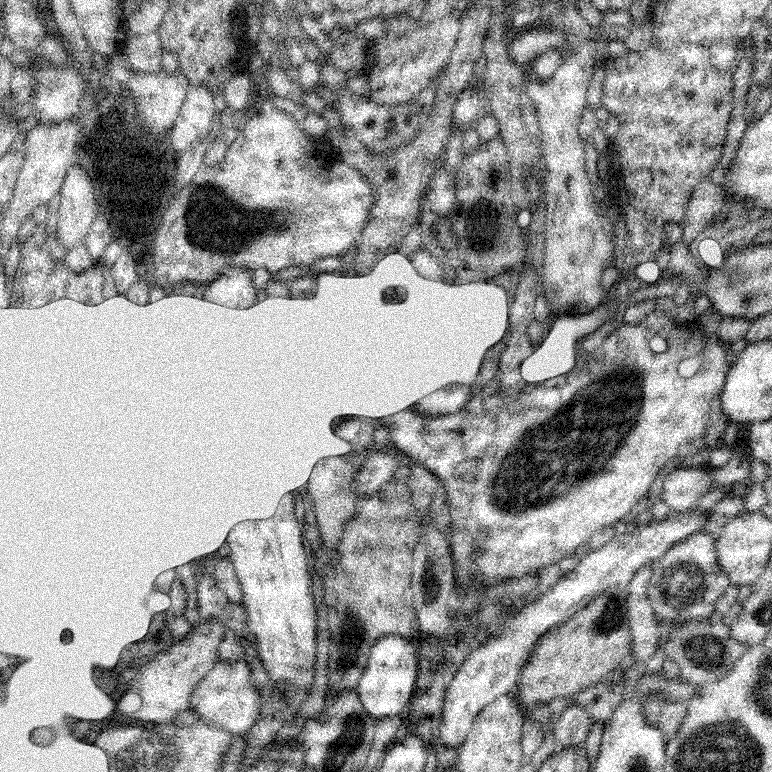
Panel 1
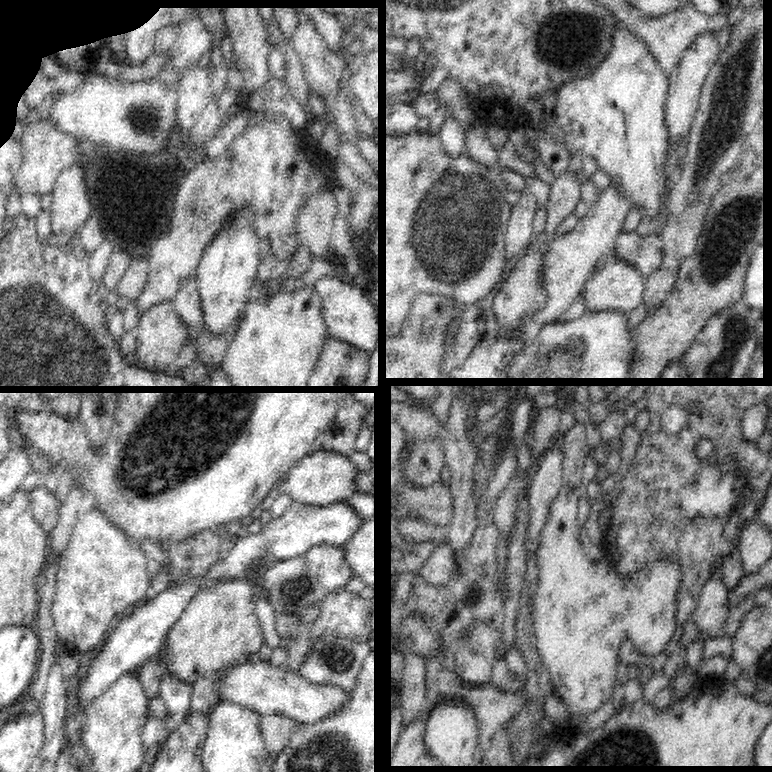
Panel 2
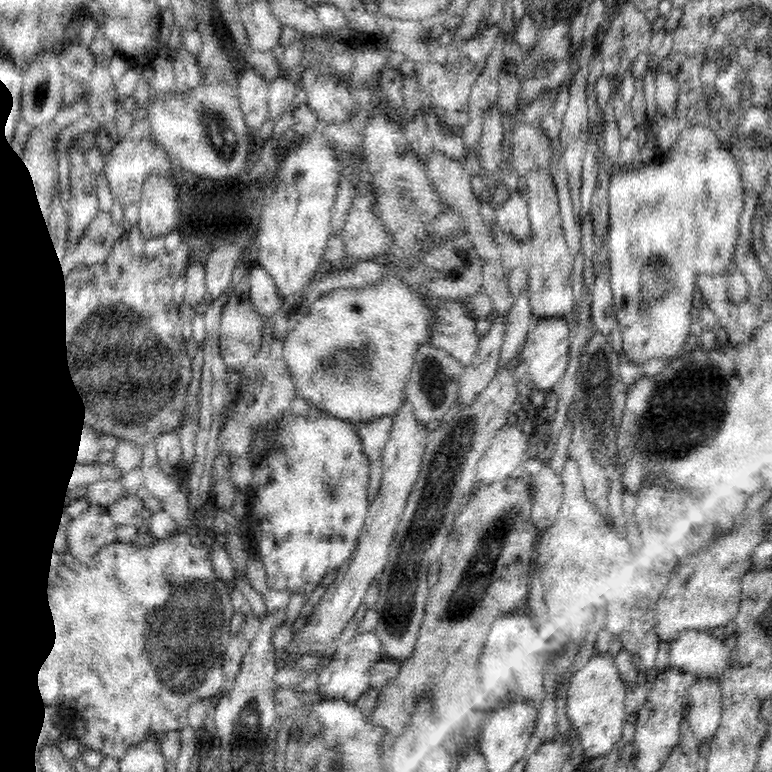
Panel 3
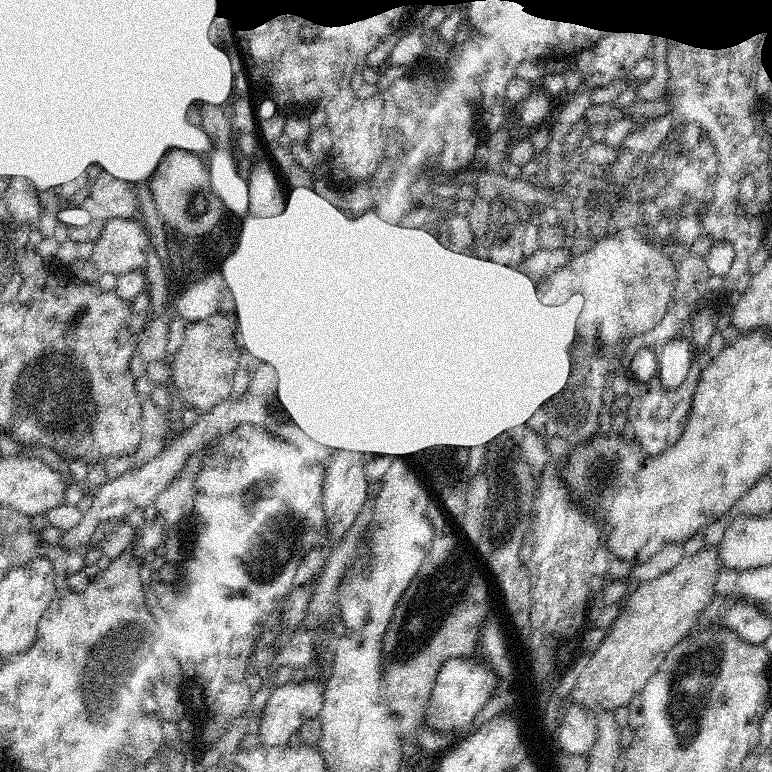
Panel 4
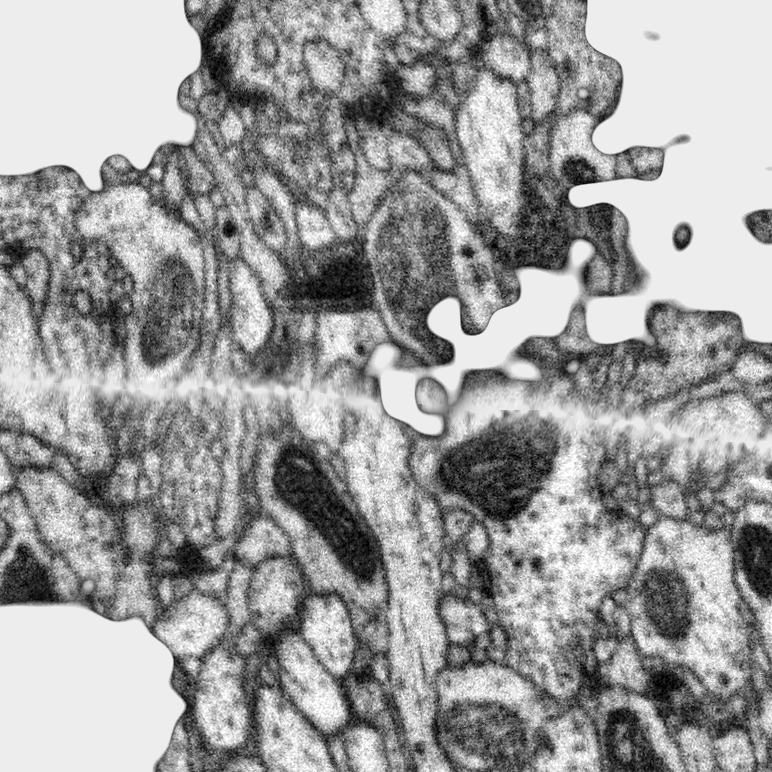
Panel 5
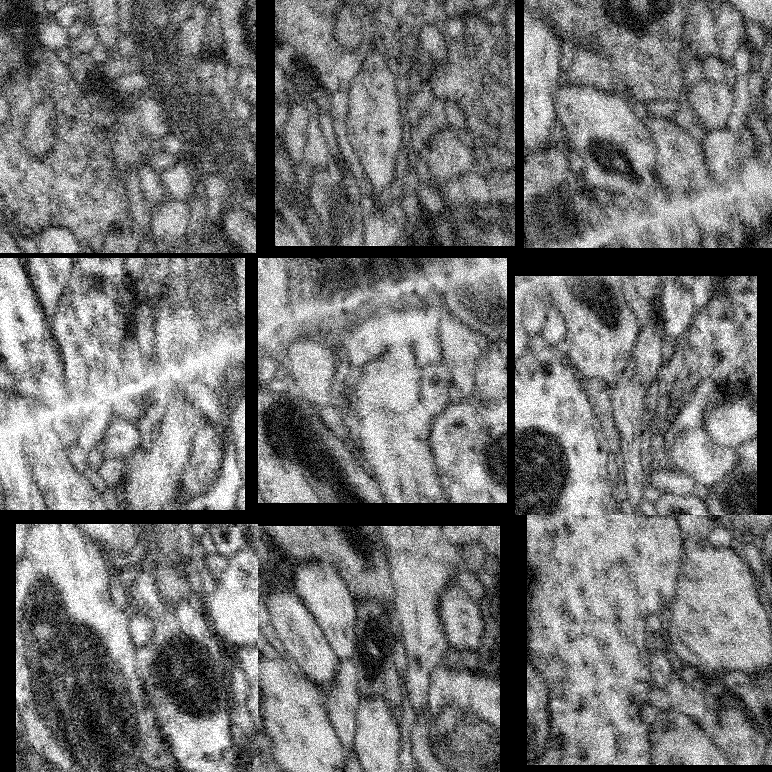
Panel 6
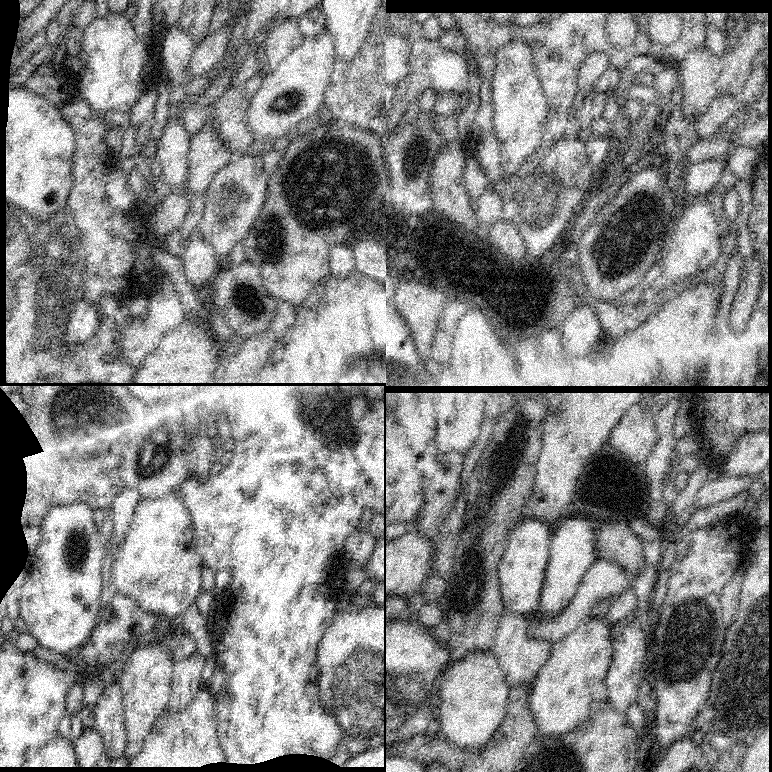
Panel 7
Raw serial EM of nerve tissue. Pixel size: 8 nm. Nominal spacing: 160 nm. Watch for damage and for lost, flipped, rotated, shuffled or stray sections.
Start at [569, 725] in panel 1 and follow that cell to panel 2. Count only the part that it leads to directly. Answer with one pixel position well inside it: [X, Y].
[177, 697]

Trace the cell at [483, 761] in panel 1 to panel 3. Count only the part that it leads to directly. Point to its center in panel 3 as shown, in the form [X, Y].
[595, 696]

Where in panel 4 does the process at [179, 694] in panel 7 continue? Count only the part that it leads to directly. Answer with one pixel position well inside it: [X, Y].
[145, 737]

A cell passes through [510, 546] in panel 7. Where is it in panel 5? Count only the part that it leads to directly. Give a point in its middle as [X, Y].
[326, 624]

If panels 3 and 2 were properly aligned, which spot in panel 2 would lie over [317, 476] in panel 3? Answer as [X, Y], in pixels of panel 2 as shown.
[613, 68]

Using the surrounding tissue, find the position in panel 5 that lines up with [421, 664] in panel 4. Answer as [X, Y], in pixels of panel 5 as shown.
[371, 610]

